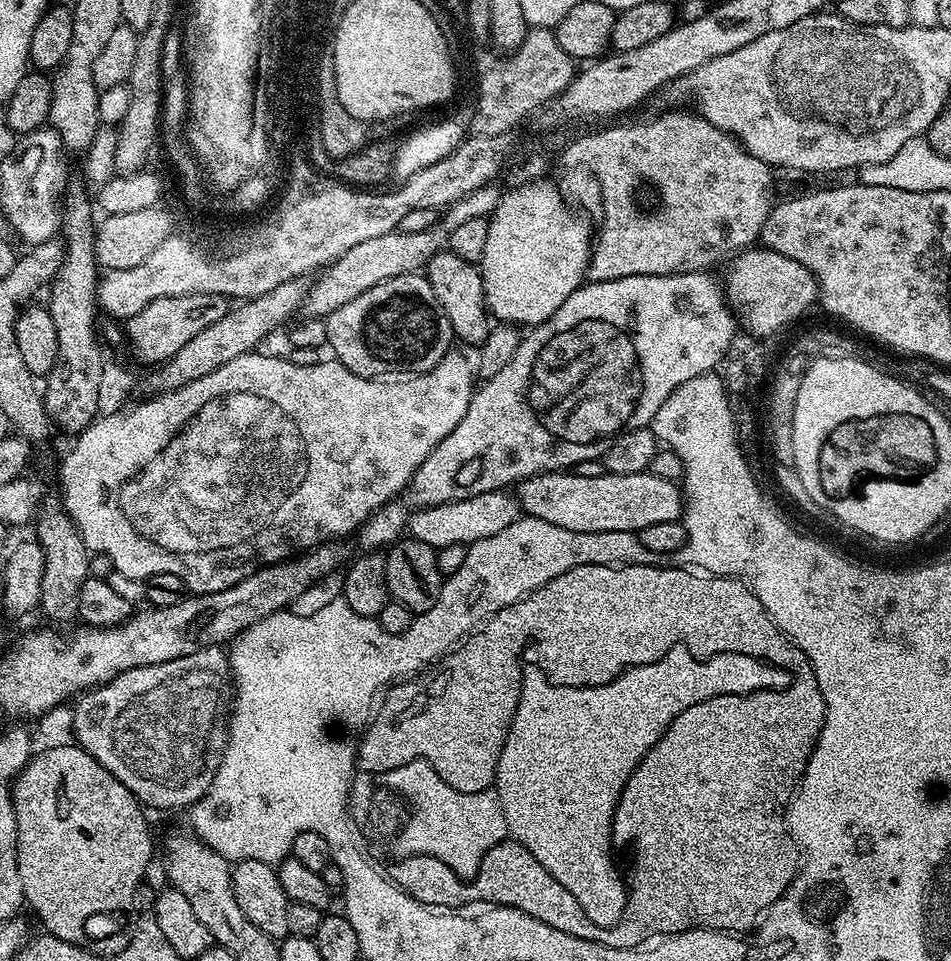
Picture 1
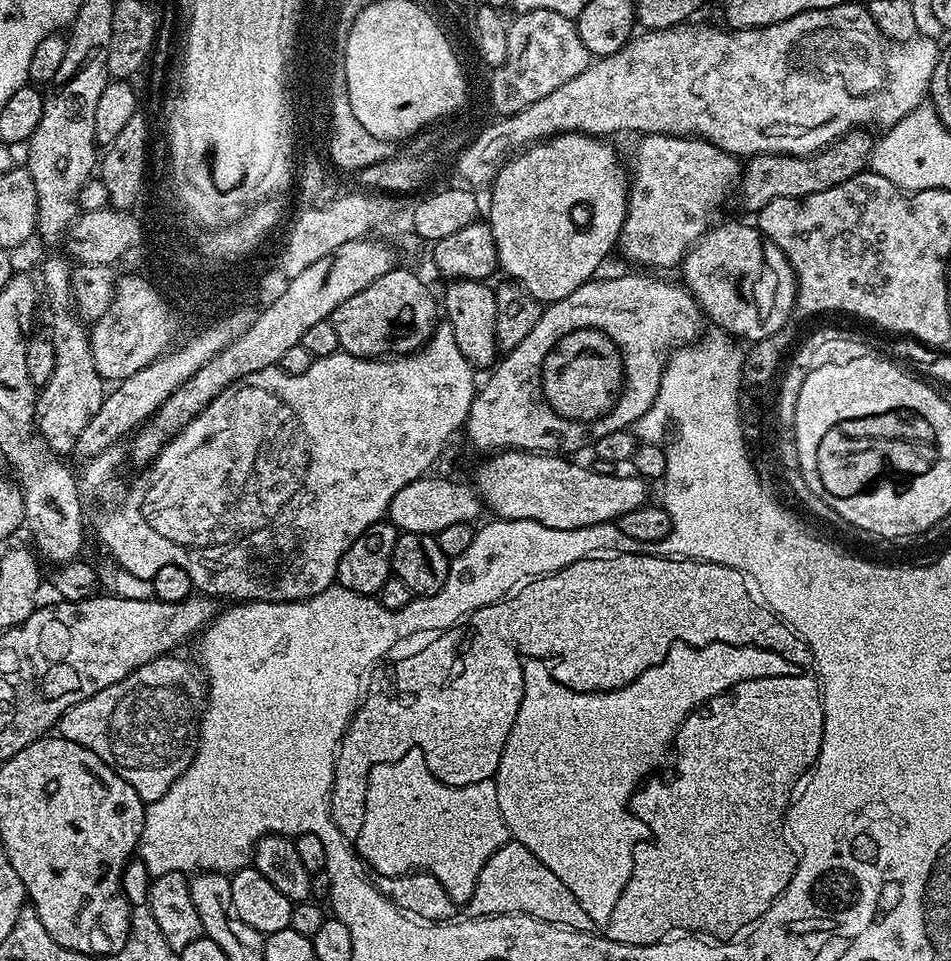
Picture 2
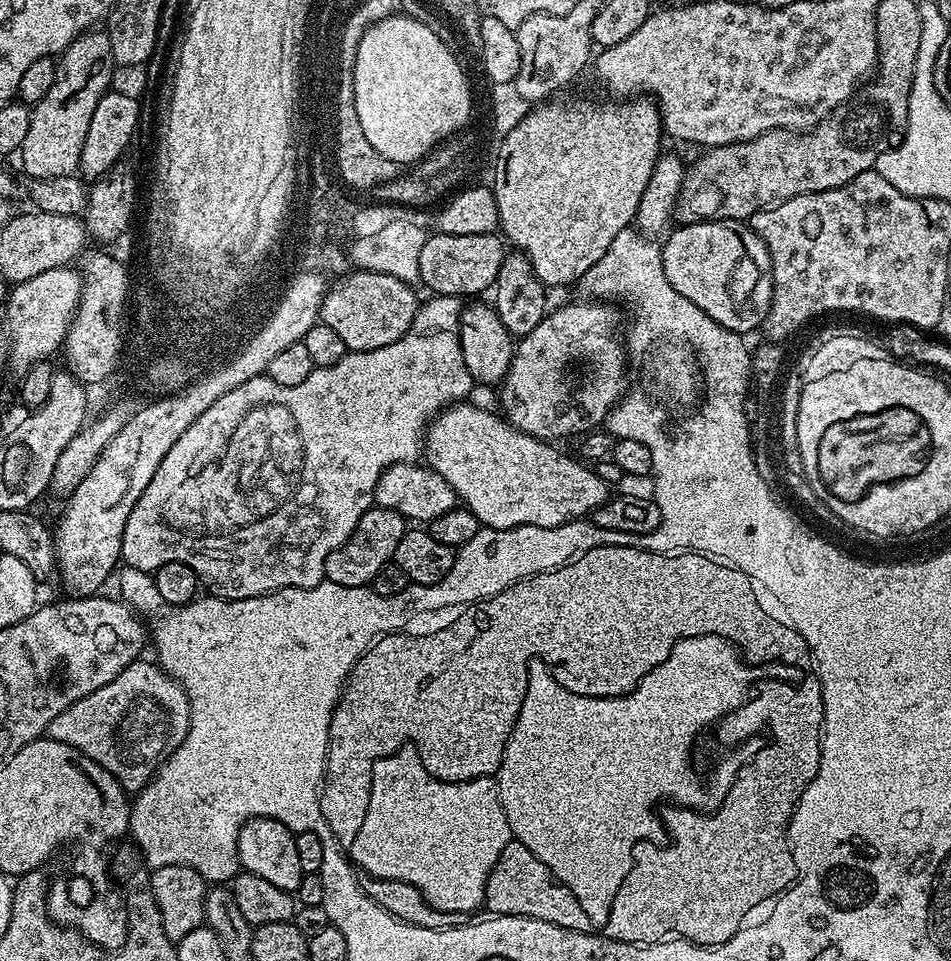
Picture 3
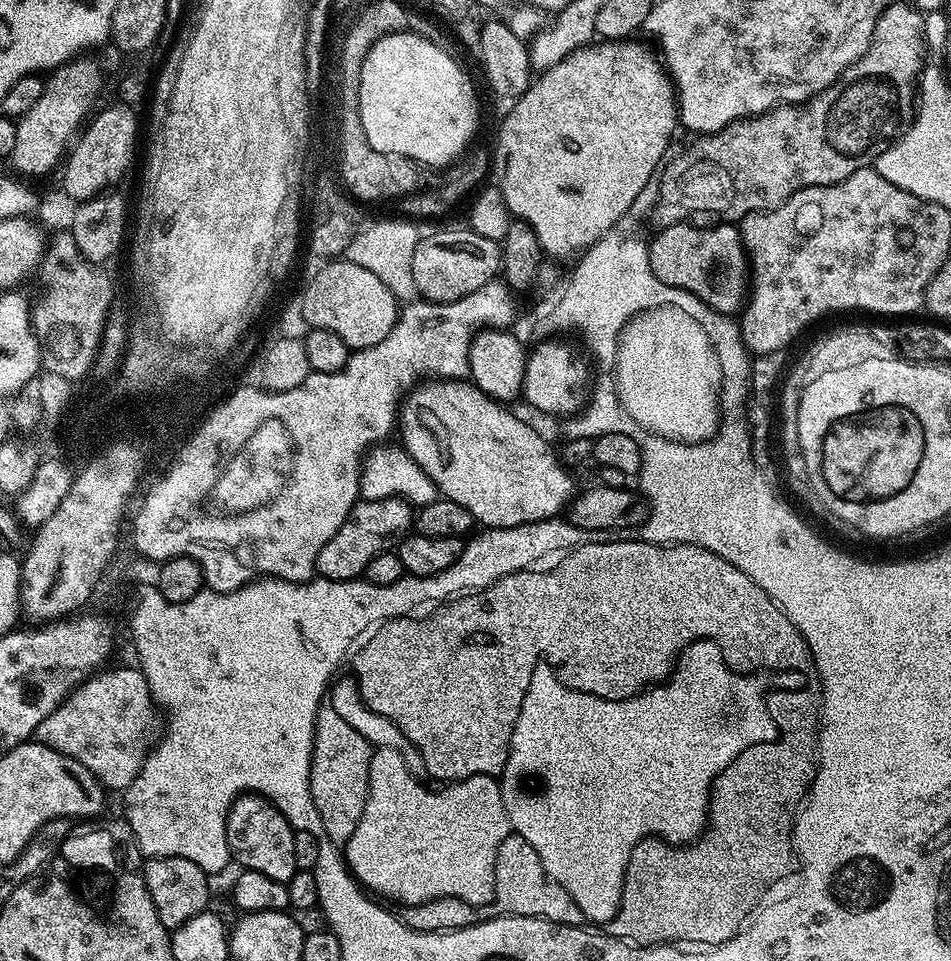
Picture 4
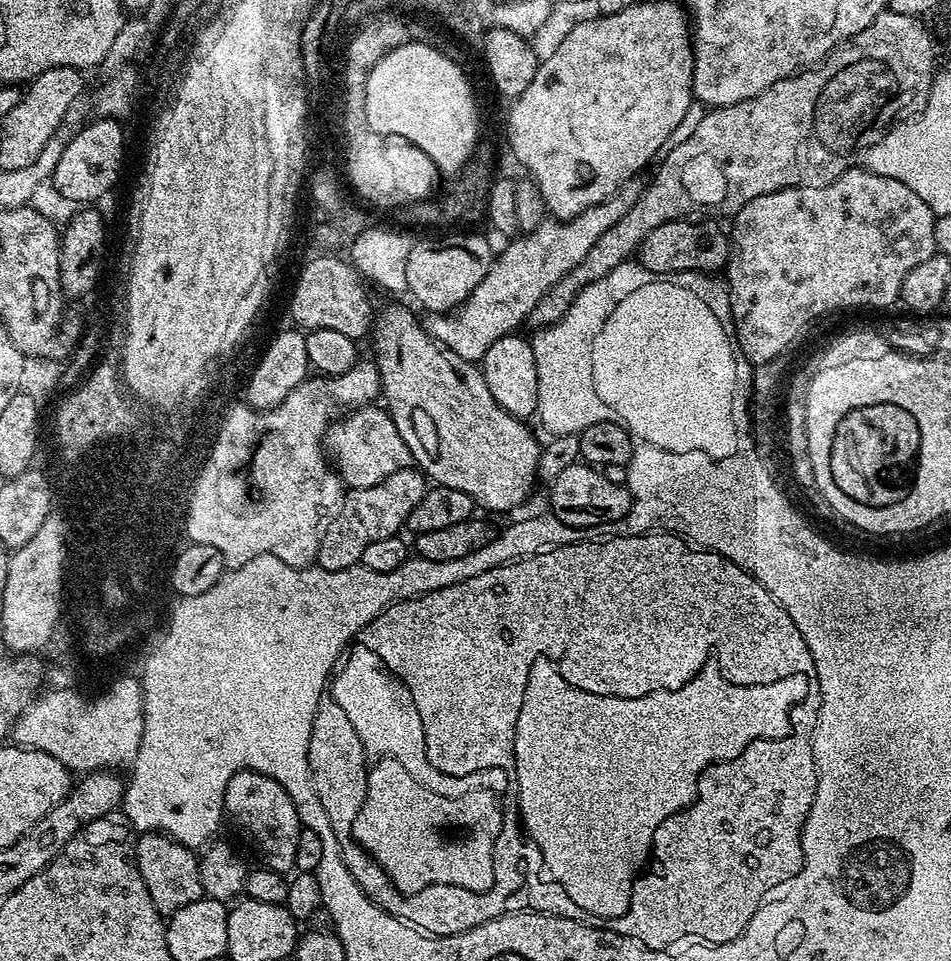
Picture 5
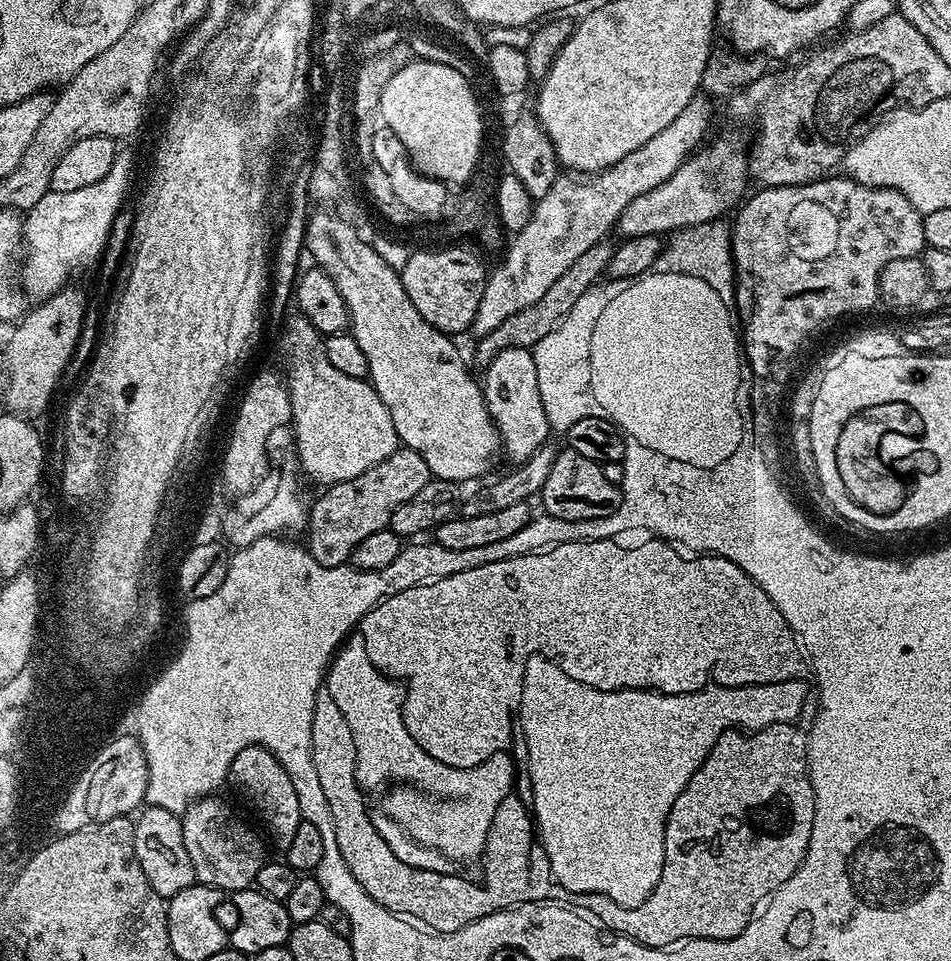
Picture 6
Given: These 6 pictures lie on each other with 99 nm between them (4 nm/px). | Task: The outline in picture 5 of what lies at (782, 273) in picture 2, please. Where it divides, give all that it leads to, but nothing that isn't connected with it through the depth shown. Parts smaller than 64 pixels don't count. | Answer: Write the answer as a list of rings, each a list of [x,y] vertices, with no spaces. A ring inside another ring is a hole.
[[[668,220],[657,223],[646,234],[638,249],[638,263],[648,274],[672,274],[668,272],[688,272],[687,274],[716,274],[728,263],[730,240],[716,228],[704,224],[691,224],[688,220]]]

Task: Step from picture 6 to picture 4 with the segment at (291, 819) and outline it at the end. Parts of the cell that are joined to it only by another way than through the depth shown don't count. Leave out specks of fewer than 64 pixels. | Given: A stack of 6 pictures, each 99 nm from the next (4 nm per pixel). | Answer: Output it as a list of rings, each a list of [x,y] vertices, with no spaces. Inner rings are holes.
[[[241,794],[228,809],[226,838],[235,863],[241,869],[258,870],[283,884],[298,870],[294,862],[294,829],[288,817],[281,814],[271,799],[261,794]]]

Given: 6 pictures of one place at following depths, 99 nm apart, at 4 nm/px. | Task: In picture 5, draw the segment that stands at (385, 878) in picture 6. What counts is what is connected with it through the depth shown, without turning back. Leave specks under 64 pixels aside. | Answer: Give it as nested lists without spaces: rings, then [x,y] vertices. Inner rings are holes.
[[[511,808],[505,809],[503,814],[502,829],[494,840],[494,868],[497,872],[494,886],[488,892],[472,892],[458,886],[426,886],[413,896],[406,896],[408,904],[400,908],[404,912],[401,920],[421,932],[427,932],[430,936],[453,936],[456,933],[467,932],[477,928],[487,921],[495,920],[505,915],[511,905],[511,895],[516,888],[516,872],[522,872],[522,862],[526,860],[522,856],[541,856],[538,846],[520,846],[519,832],[523,831],[519,813]]]

